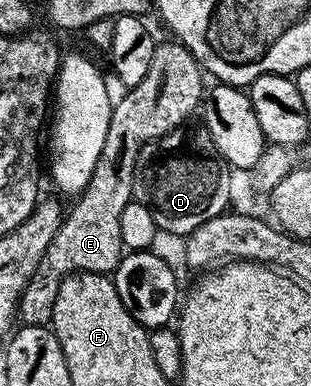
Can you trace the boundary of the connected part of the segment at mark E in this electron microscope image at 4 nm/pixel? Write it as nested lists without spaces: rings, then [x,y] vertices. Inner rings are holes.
[[[175,40],[161,41],[157,45],[154,57],[150,59],[150,72],[146,72],[137,86],[131,87],[124,99],[117,101],[112,107],[110,128],[106,132],[106,144],[102,144],[102,152],[98,156],[98,164],[94,164],[94,172],[86,184],[86,188],[75,199],[72,211],[62,218],[62,228],[50,240],[50,248],[46,248],[46,256],[38,264],[34,276],[29,280],[27,288],[20,297],[18,318],[26,326],[48,326],[52,321],[54,300],[58,300],[58,288],[68,279],[70,274],[106,274],[111,275],[116,266],[124,258],[126,247],[122,240],[122,212],[126,204],[134,199],[134,164],[138,160],[138,152],[147,142],[155,142],[163,134],[185,125],[192,113],[197,113],[206,94],[204,86],[205,71],[196,57]]]

